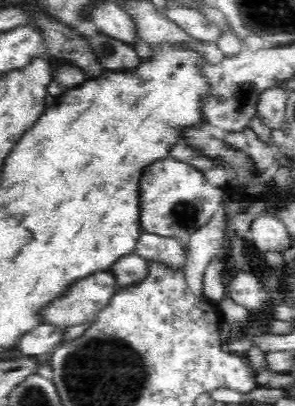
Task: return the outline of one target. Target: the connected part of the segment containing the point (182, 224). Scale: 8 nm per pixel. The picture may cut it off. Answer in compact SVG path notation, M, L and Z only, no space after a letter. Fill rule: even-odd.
M170 157L156 159L144 167L139 175L137 197L140 229L148 235L174 237L186 245L190 234L204 225L216 211L223 193L222 188L212 186L202 172L190 165Z

